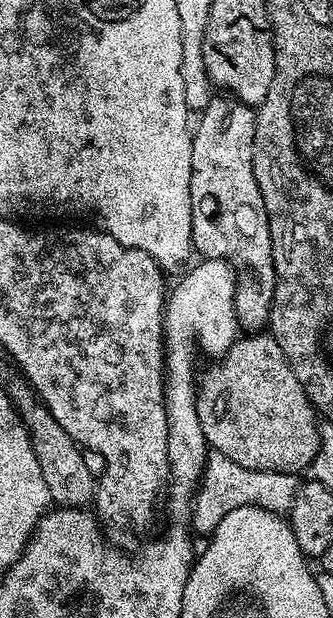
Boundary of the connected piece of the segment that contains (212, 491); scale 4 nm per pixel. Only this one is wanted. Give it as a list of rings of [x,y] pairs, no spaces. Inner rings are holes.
[[[211,452],[206,458],[206,467],[202,470],[202,480],[198,483],[192,502],[193,532],[195,534],[203,533],[203,535],[213,533],[220,523],[220,519],[224,519],[224,515],[228,515],[228,511],[236,511],[236,507],[245,505],[259,505],[261,509],[267,509],[273,513],[289,514],[298,494],[299,484],[299,478],[293,473],[269,473],[240,467],[240,463],[232,463],[232,459]]]

